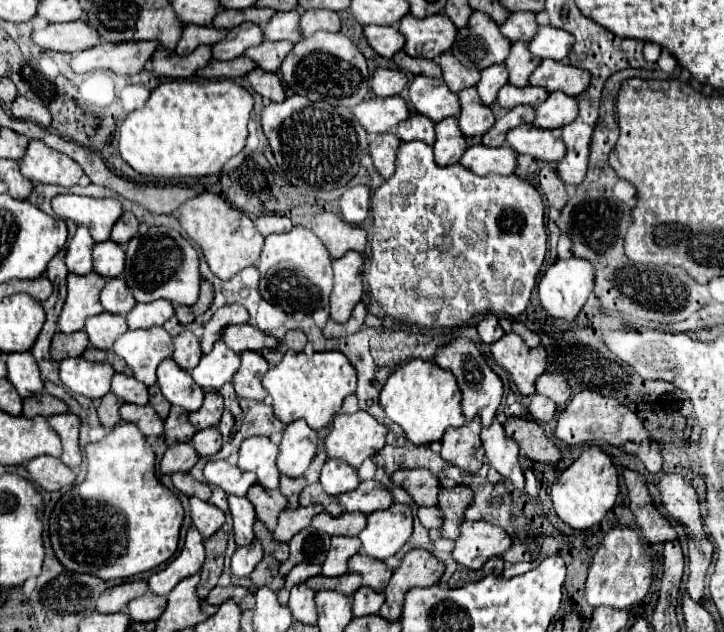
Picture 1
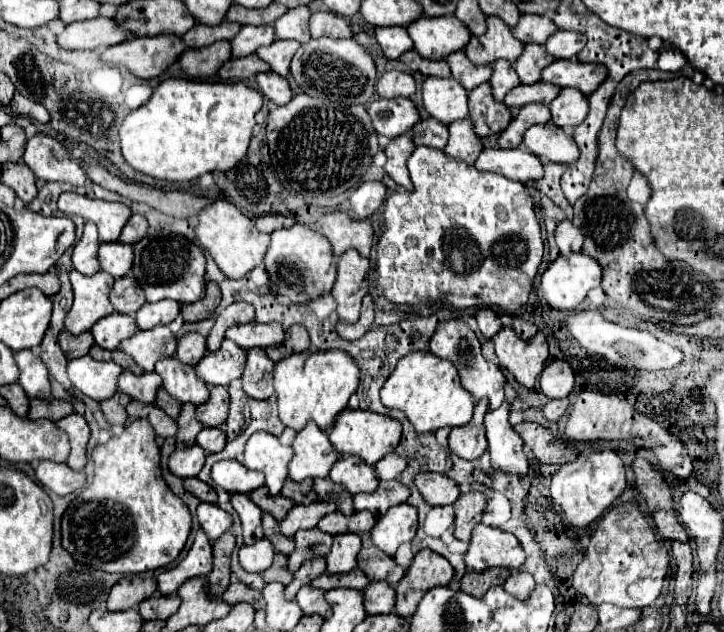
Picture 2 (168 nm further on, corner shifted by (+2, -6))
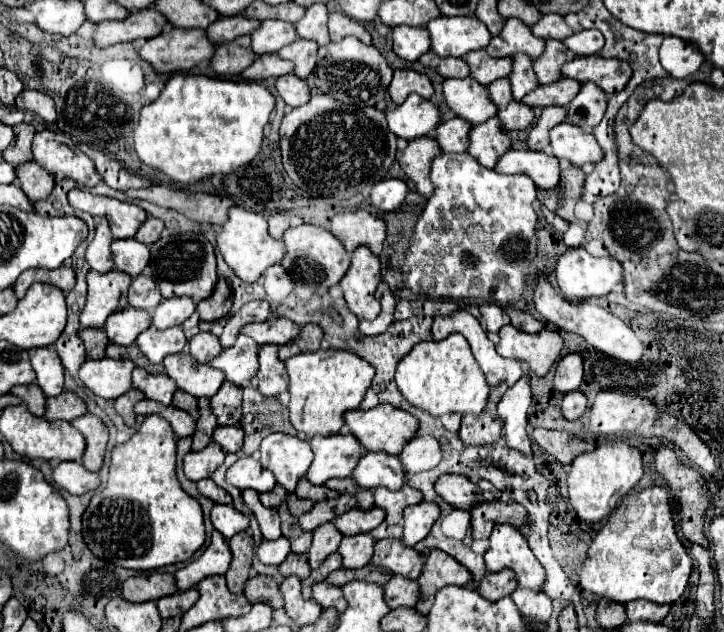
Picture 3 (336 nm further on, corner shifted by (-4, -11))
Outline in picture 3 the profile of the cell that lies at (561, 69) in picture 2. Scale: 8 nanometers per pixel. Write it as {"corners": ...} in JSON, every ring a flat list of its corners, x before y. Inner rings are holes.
{"corners":[[597,54,575,58,563,66,563,76,575,78,581,84,583,82,595,82,599,84,607,94,617,94,621,92,633,70,627,60,619,58,601,58]]}

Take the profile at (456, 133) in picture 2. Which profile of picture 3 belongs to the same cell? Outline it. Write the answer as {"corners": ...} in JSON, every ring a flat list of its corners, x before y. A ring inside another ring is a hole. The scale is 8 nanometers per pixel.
{"corners":[[497,116,487,120,485,124,471,128,471,146,469,154,479,160,485,168,495,168,497,160,511,150,511,138,501,128,501,122]]}

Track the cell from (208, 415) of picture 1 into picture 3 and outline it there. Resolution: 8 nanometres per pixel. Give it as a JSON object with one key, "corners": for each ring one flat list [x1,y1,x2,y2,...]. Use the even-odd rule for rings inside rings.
{"corners":[[223,382,223,386,219,388,219,392,211,398,211,408,219,420,221,426,235,426,241,420,241,388,231,384,231,382]]}

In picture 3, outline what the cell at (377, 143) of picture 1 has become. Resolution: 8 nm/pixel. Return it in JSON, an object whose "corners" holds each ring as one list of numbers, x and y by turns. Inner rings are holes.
{"corners":[[423,136,423,138,411,140,403,156,399,158,401,168,417,184,417,192,425,198,429,198,435,190,433,182,429,180,429,172,431,172,433,158,437,158,439,154,441,154,441,148,437,140,431,136]]}

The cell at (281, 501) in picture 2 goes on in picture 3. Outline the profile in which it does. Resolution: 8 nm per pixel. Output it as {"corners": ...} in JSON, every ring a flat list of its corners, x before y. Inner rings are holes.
{"corners":[[291,492,291,494,289,494,287,504,289,504,289,508,291,508,291,514,293,514,293,516,301,516,301,514,305,514,305,512,309,512,309,510,313,508,313,502,311,502,311,500,297,498,297,494,295,494,295,492]]}

